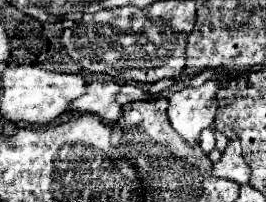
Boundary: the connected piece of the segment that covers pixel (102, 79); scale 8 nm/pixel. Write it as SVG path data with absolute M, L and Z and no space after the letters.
M99 76L99 80L93 80L87 88L87 94L77 98L73 102L73 110L83 114L99 116L105 122L117 122L123 114L123 106L117 102L119 86L127 84L123 78L115 76Z

